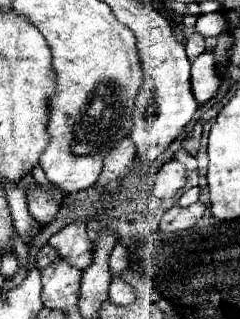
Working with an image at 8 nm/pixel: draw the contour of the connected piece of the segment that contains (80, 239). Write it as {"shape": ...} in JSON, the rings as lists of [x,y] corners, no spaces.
{"shape":[[[76,220],[64,226],[48,240],[62,258],[66,258],[72,266],[84,270],[92,262],[92,240],[86,230],[84,220]]]}

